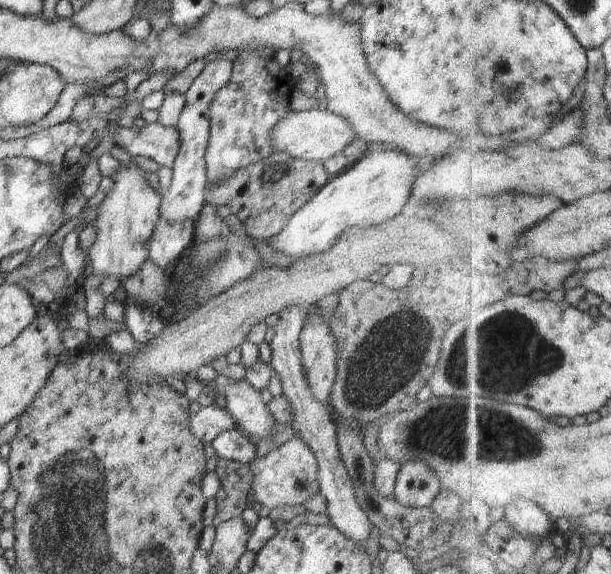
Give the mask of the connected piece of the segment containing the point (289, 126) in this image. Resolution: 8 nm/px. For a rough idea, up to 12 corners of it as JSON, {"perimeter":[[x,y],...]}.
{"perimeter":[[329,110],[289,111],[274,151],[324,163],[355,139]]}

